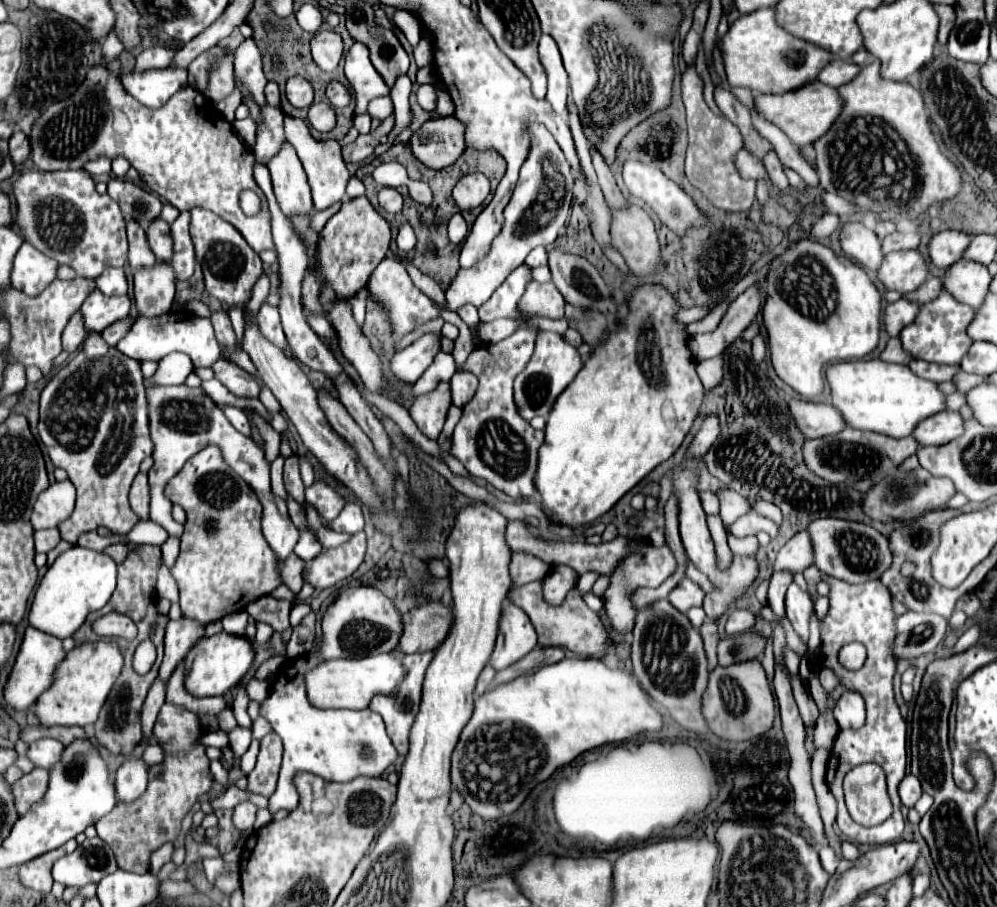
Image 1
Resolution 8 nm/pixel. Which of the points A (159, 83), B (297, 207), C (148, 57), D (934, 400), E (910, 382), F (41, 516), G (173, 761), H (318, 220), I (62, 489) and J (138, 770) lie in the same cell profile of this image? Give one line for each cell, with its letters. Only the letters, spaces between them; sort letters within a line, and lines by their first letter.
A
B
C
D E
F I
G
H
J

